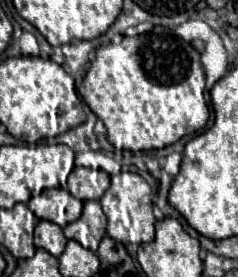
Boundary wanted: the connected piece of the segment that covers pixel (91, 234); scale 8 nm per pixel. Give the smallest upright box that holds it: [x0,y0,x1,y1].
[63,201,107,251]

